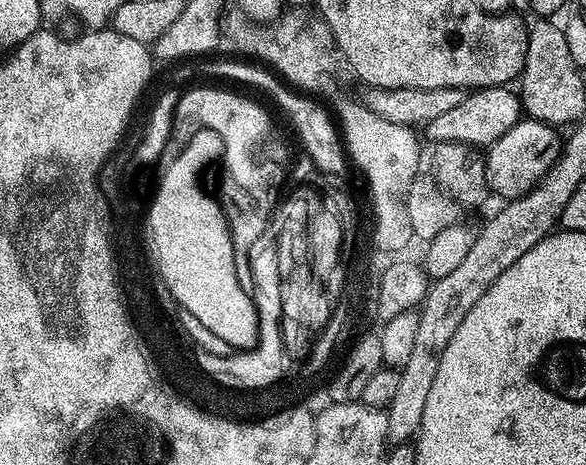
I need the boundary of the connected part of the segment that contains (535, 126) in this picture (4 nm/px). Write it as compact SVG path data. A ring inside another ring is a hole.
M528 116L522 117L499 140L487 147L485 154L485 171L489 181L489 189L501 200L518 198L536 186L545 173L557 163L563 145L562 135L553 126Z

